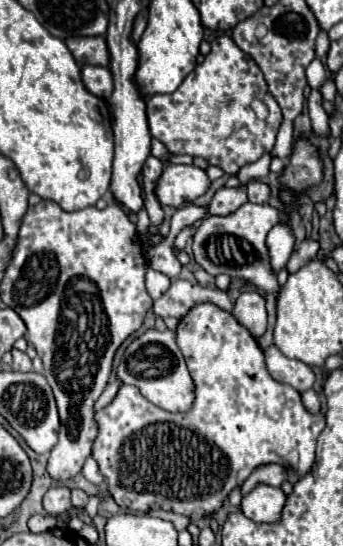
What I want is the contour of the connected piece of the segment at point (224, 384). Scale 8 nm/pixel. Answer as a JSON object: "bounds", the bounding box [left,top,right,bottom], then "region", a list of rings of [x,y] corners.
{"bounds":[93,302,325,520],"region":[[[211,302],[193,306],[177,326],[177,346],[187,360],[195,384],[195,400],[187,412],[173,414],[157,408],[141,396],[139,388],[125,384],[117,398],[95,414],[99,436],[93,444],[93,458],[105,476],[109,494],[125,512],[145,514],[153,508],[163,508],[197,520],[219,510],[227,494],[261,464],[283,464],[285,468],[297,470],[301,476],[311,470],[315,442],[325,428],[325,416],[309,414],[295,388],[271,378],[257,340],[231,312],[225,312]]]}

